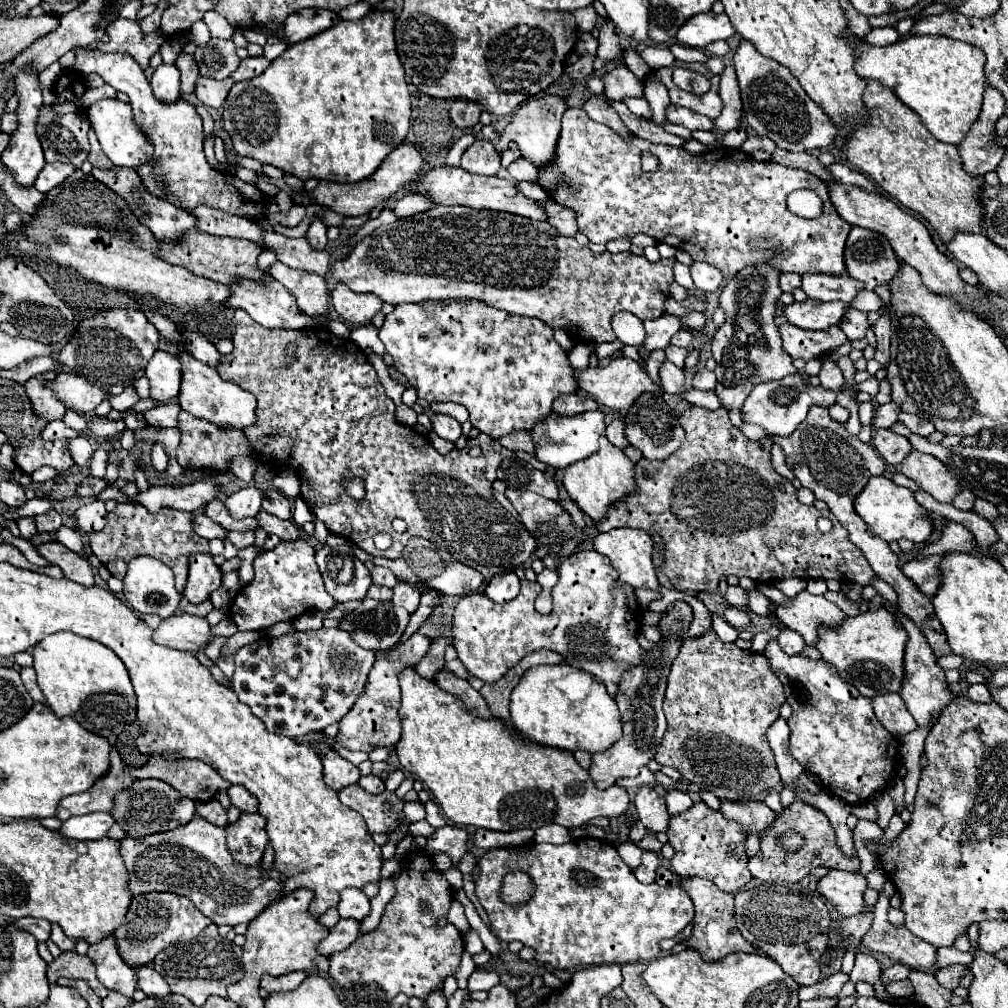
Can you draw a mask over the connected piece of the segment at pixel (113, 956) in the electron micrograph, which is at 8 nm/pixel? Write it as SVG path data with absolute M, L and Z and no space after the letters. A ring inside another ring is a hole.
M102 938L102 942L90 944L88 956L96 964L98 980L108 990L118 990L124 996L132 996L132 988L136 988L138 978L134 968L124 964L118 956L114 938Z

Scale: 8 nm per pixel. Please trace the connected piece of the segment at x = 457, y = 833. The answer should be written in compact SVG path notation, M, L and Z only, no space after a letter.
M446 824L438 828L426 842L426 852L430 854L440 854L446 852L452 858L452 866L458 868L462 856L466 854L466 844L468 844L468 830L458 824Z

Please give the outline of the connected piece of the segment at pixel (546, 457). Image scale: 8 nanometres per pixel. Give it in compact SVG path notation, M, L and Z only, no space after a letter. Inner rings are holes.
M600 410L594 412L584 412L578 416L558 416L558 414L550 414L546 420L538 422L530 434L532 440L536 444L536 458L548 466L554 468L566 468L578 460L584 460L592 454L598 452L598 438L604 434L606 430L606 422L604 422L604 414Z

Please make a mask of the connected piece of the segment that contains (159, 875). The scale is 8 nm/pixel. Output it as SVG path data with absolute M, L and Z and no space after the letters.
M198 816L170 832L158 832L136 840L126 836L120 840L120 854L130 874L130 894L138 896L146 892L174 892L186 896L214 924L248 924L268 904L280 898L280 874L274 868L270 874L264 874L260 866L246 868L234 862L226 848L224 828L212 826Z

